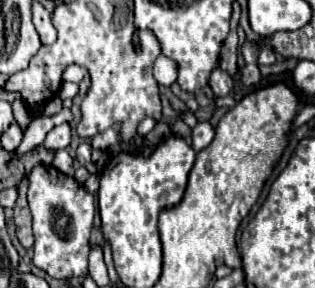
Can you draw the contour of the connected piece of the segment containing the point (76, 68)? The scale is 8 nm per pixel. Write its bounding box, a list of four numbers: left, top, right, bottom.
[64,65,88,83]

